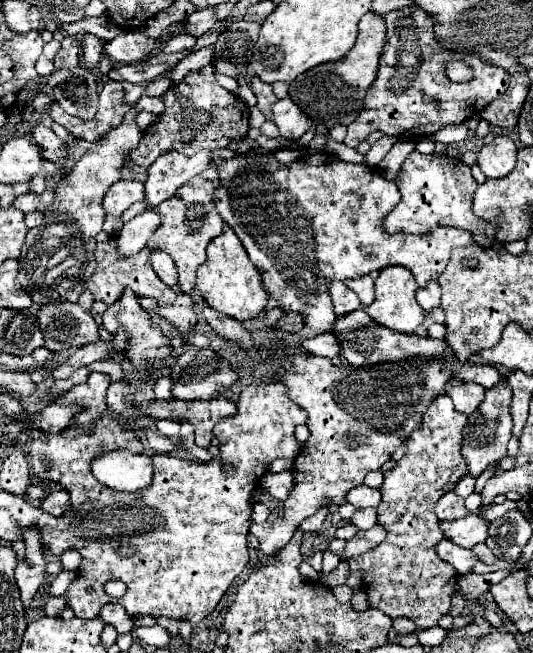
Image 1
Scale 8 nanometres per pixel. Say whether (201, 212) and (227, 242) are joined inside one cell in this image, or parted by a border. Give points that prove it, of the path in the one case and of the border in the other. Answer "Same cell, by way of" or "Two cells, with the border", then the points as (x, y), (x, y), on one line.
Two cells, with the border (196, 288), (197, 270), (207, 261), (207, 246), (213, 238), (217, 238), (217, 236), (223, 233), (224, 224)

